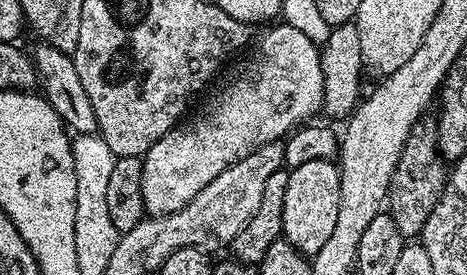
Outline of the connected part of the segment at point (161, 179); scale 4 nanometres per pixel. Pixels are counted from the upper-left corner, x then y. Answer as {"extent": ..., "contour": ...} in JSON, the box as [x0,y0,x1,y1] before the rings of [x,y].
{"extent":[141,25,324,217],"contour":[[[274,25],[260,39],[259,46],[258,41],[254,46],[255,61],[233,74],[212,95],[211,109],[180,120],[143,154],[141,199],[150,216],[164,217],[181,211],[221,171],[245,159],[257,147],[286,138],[324,108],[320,46],[294,27]]]}

